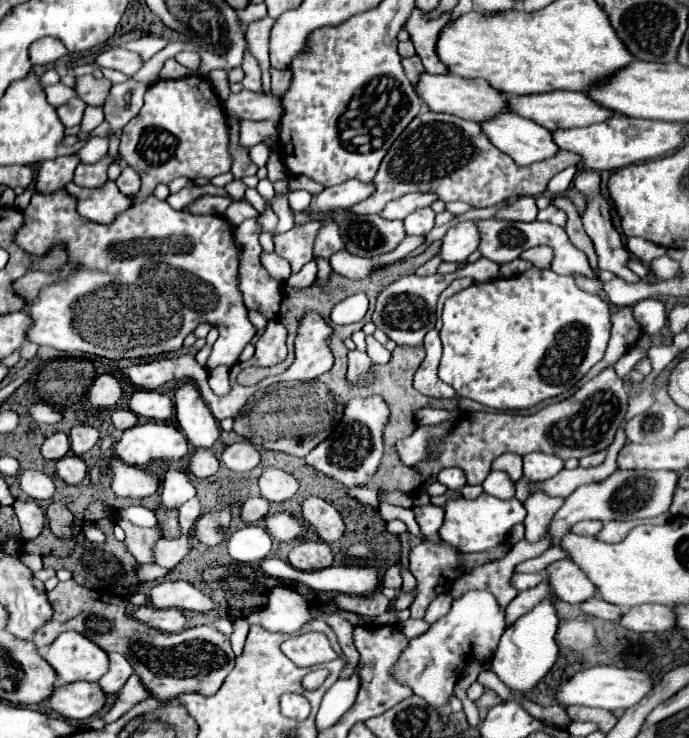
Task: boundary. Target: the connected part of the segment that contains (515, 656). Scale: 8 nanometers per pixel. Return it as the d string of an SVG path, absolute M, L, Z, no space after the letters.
M546 596L530 612L520 616L510 628L504 630L504 634L500 638L500 644L496 648L496 654L492 658L492 670L518 696L524 696L526 692L532 692L536 688L536 684L552 668L552 664L556 662L558 646L556 646L554 634L556 634L558 622L560 620L558 620L556 608L550 600L550 596Z

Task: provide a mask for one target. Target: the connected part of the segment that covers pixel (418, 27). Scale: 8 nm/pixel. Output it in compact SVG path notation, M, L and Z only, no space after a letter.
M414 8L410 20L404 26L412 36L416 54L422 58L422 64L428 74L448 74L448 66L444 66L444 62L440 62L436 54L436 40L446 20L448 20L448 14L444 14L438 20L424 20L424 12Z

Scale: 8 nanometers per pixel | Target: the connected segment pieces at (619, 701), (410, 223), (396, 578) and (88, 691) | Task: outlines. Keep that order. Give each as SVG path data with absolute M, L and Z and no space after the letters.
M594 666L562 682L556 692L556 698L564 706L582 704L582 706L594 706L594 708L604 708L612 712L612 710L626 710L638 704L638 700L642 700L654 688L654 684L656 680L648 672L642 672L642 670L616 668L616 666Z
M418 208L416 212L404 218L404 228L408 234L428 234L434 228L434 210L432 208Z
M394 564L394 566L390 566L388 570L386 570L386 574L384 574L384 578L382 578L382 588L398 588L402 584L402 576L400 576L400 566L398 564Z
M96 682L58 684L48 704L54 712L70 720L84 720L98 714L106 704L106 694Z

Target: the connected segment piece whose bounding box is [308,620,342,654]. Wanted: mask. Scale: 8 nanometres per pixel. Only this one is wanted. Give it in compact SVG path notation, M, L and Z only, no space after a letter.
M314 620L312 624L308 624L308 632L322 632L322 634L326 634L328 638L330 638L330 644L332 644L332 648L338 652L338 654L342 654L342 650L340 650L340 644L338 644L338 640L336 640L336 634L332 632L332 628L326 624L326 622L318 622L318 620Z

